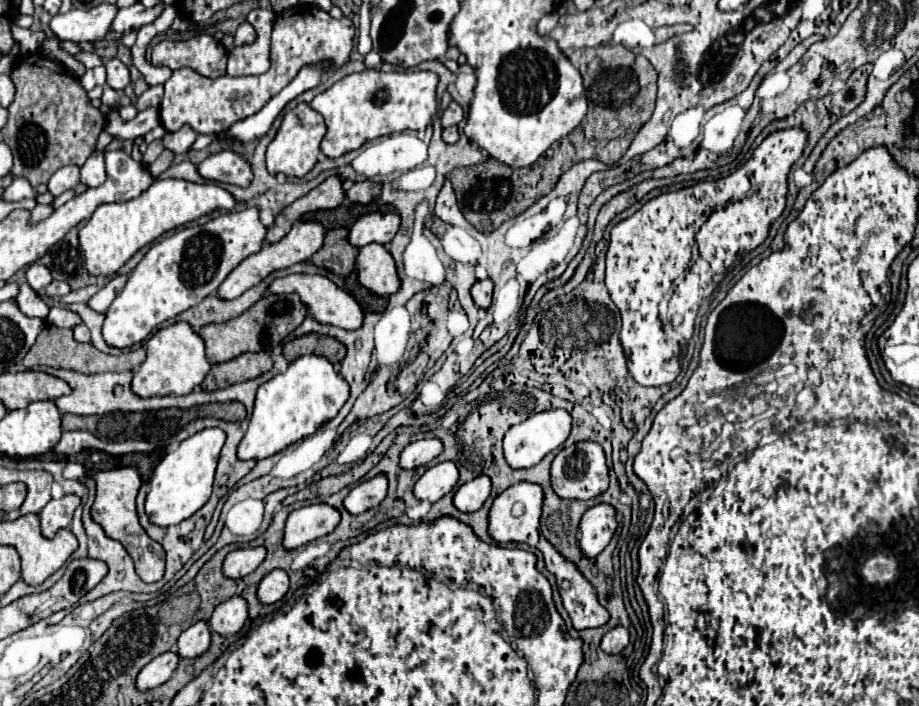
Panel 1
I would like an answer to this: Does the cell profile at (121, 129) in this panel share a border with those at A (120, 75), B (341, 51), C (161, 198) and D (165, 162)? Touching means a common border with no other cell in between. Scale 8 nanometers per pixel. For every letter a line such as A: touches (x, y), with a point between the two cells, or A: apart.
A: apart
B: touches (159, 116)
C: apart
D: apart

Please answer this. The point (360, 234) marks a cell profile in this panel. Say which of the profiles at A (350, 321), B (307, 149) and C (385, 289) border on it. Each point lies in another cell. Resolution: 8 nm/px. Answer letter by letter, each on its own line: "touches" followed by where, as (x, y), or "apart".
A: apart
B: apart
C: touches (373, 241)

